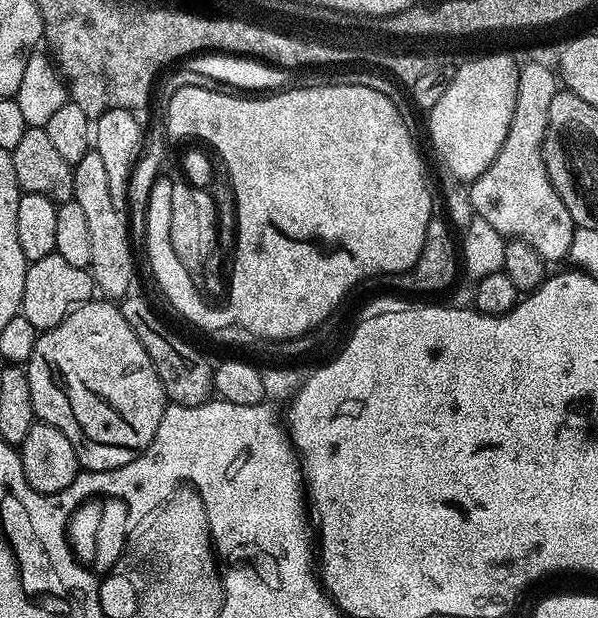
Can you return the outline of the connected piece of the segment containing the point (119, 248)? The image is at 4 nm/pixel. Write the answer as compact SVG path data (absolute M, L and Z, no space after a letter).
M95 151L83 155L79 163L73 166L73 201L79 203L79 208L85 213L87 227L91 230L91 263L88 270L93 274L93 283L98 290L101 289L106 298L121 299L130 292L133 285L133 249L129 246L129 229L125 226L125 213L115 207L111 199L111 190L107 180L107 171L103 158Z

